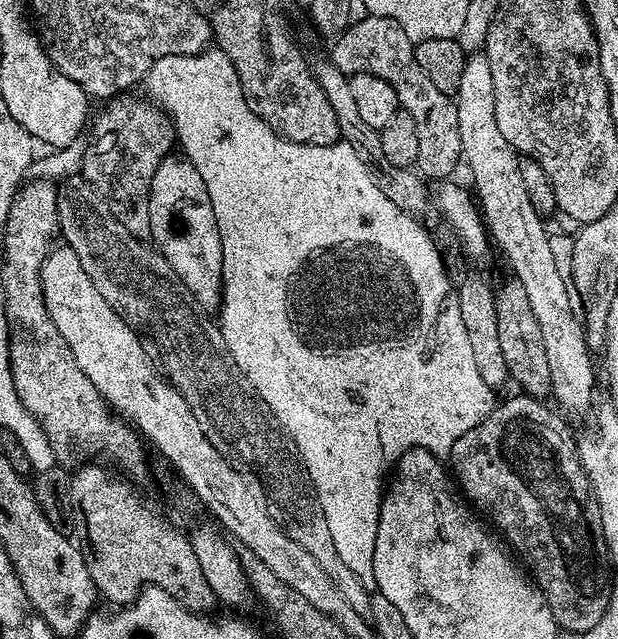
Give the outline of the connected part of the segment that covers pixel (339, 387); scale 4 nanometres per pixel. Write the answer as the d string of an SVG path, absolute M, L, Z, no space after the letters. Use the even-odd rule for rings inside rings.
M209 48L209 49L207 49L207 50L205 50L205 51L204 51L204 53L202 53L202 54L179 54L179 55L178 55L178 56L165 56L165 57L164 57L164 58L163 58L163 59L162 59L162 60L158 60L158 61L157 61L157 62L155 62L155 64L154 64L154 65L153 65L153 66L152 66L152 73L151 73L151 75L150 75L150 83L151 83L151 82L152 82L152 94L151 94L151 93L150 93L150 96L151 96L151 99L152 99L152 100L153 100L153 101L154 101L154 102L155 102L155 103L156 103L156 105L157 105L157 106L159 106L159 107L161 107L161 108L162 108L162 109L164 109L164 111L166 111L166 113L168 113L168 117L169 117L169 118L171 118L171 119L172 119L172 123L174 123L174 125L176 125L176 137L177 137L177 139L178 139L178 146L179 146L179 149L181 149L181 148L182 148L182 149L184 149L184 150L181 150L181 151L182 151L182 154L183 154L183 157L186 157L186 158L189 158L189 160L191 160L191 162L192 162L192 163L193 163L193 164L194 164L194 168L198 168L198 176L202 176L202 184L206 184L206 192L207 192L207 193L208 193L208 195L209 195L209 196L210 196L210 204L211 204L211 205L212 205L212 207L214 207L214 209L216 209L216 233L217 233L217 234L219 234L219 235L221 235L221 236L222 236L222 237L223 237L223 239L224 239L224 240L223 240L223 242L222 242L222 284L223 284L223 285L224 285L224 293L223 293L223 295L222 295L222 297L221 297L221 299L220 299L220 308L219 308L219 311L218 311L218 325L219 325L219 328L220 328L220 331L221 331L221 332L222 332L222 336L223 336L223 337L224 337L224 346L225 346L225 347L226 347L226 349L228 349L228 351L229 351L229 352L230 352L230 356L231 356L231 357L232 357L232 359L233 359L233 360L234 360L234 361L235 361L235 362L236 362L236 363L237 363L237 364L238 364L238 368L242 368L242 372L243 372L243 373L244 373L244 375L245 375L245 376L246 376L246 380L250 380L250 384L251 384L251 385L252 385L252 386L253 386L253 387L254 387L254 389L255 389L255 390L256 390L256 392L257 392L257 394L259 394L259 395L261 395L261 396L262 396L262 397L263 397L263 399L264 399L264 401L265 401L265 402L267 402L267 403L269 403L269 404L270 404L270 405L271 405L271 407L272 407L272 410L273 410L273 411L274 411L274 412L275 412L275 413L276 413L276 414L281 414L281 416L283 416L283 418L284 418L284 423L285 423L285 424L290 424L290 428L291 428L291 430L292 430L292 435L293 435L293 436L294 436L294 437L296 437L296 442L300 442L300 450L304 450L304 458L308 458L308 470L313 470L313 472L314 472L314 477L316 477L316 487L318 487L318 489L319 489L319 490L320 490L320 491L319 491L319 495L320 495L320 503L321 503L321 504L322 504L322 516L326 516L326 525L328 525L328 527L330 527L330 536L331 536L331 537L332 537L332 539L334 539L334 548L335 548L335 550L337 550L337 551L338 551L338 556L339 556L339 558L341 558L341 559L342 559L342 561L343 561L343 562L345 562L345 563L346 563L346 568L350 568L350 572L354 572L354 576L358 576L358 580L362 580L362 584L363 584L363 585L364 585L364 587L366 587L366 588L367 588L367 589L368 589L368 590L369 590L369 591L370 591L370 592L372 592L372 591L375 591L375 590L376 590L376 581L375 581L375 580L374 580L374 556L373 556L373 555L372 555L372 553L370 553L370 548L371 548L371 547L373 547L373 546L375 546L375 544L376 544L376 537L377 537L377 536L378 536L378 520L379 520L379 519L380 519L380 499L381 499L381 497L382 497L382 495L383 495L383 493L384 493L384 491L385 491L385 489L386 489L386 475L387 475L387 474L388 474L388 473L389 473L389 471L391 471L391 470L392 470L392 469L393 469L393 467L395 467L395 465L396 465L396 462L397 462L397 461L398 461L398 459L399 459L399 458L401 458L401 456L403 456L403 455L404 455L404 454L405 454L405 452L406 452L406 451L407 451L407 450L415 450L415 449L418 449L418 450L429 450L429 451L430 451L430 453L431 453L431 454L435 454L435 455L436 455L436 457L437 457L437 458L439 458L439 459L441 459L441 460L444 460L444 459L447 459L447 456L448 456L448 453L450 453L450 452L451 452L451 450L452 450L452 449L453 449L453 448L454 448L454 440L458 440L458 436L462 436L462 432L468 432L468 431L469 431L469 430L471 430L471 429L472 429L472 428L474 428L474 427L476 427L476 426L477 426L477 425L478 425L478 424L480 424L480 423L481 423L481 422L482 422L482 420L484 420L484 419L485 419L485 416L483 416L483 414L462 414L462 362L464 362L464 356L468 356L468 353L469 353L469 347L468 347L468 341L465 341L465 339L464 339L464 338L463 338L463 335L462 335L462 333L463 333L463 332L464 332L464 331L466 331L466 328L465 328L465 327L464 327L464 325L463 325L463 324L462 324L462 316L461 316L461 315L460 315L460 309L459 309L459 307L457 307L457 306L456 306L456 297L455 297L455 295L452 295L452 294L448 294L448 295L446 295L446 296L442 296L442 295L440 295L440 286L438 286L438 284L436 284L436 280L434 280L434 284L432 284L432 278L436 278L436 276L438 276L438 278L440 278L440 273L442 273L442 272L443 272L443 271L444 271L444 270L445 270L445 269L446 269L446 266L438 266L438 259L439 259L439 258L441 258L441 257L442 257L442 254L441 254L441 251L440 251L440 250L438 250L438 251L436 251L436 246L435 246L435 244L434 244L434 243L432 243L432 238L431 238L431 236L430 236L430 235L428 235L428 234L427 234L427 232L426 232L426 231L424 231L424 230L423 230L423 228L422 228L422 227L420 227L420 226L419 226L419 224L418 224L418 223L416 223L416 222L415 222L415 220L414 220L414 219L412 219L412 218L415 218L415 217L413 217L413 215L412 215L412 214L411 214L411 213L409 213L409 211L406 211L406 210L403 210L403 209L402 209L402 208L398 208L398 204L397 204L397 203L396 203L396 202L395 202L395 201L394 201L394 200L390 200L390 199L389 199L389 198L387 198L387 196L386 196L386 195L385 195L385 194L384 194L384 193L383 193L383 192L382 192L382 188L381 188L381 187L380 187L380 186L377 186L377 184L376 184L376 179L375 179L375 177L374 177L374 174L373 174L373 171L371 171L371 172L370 172L370 171L368 171L368 169L370 169L370 166L369 166L369 163L368 163L368 162L367 162L367 161L365 161L365 159L364 159L364 158L363 158L363 157L361 157L361 155L360 155L360 158L361 158L361 159L360 159L360 158L359 158L359 156L358 156L358 155L356 155L356 150L357 150L357 147L356 147L356 146L355 146L355 145L353 145L353 143L352 143L352 142L351 142L351 141L348 141L348 140L337 140L337 141L334 141L334 142L331 142L331 144L329 144L329 145L328 145L328 146L315 146L315 145L314 145L314 144L302 144L302 143L301 143L301 142L291 142L291 140L289 140L289 138L281 138L281 137L280 137L280 135L279 135L279 134L276 134L276 133L275 133L275 132L274 132L274 131L272 131L272 129L270 129L270 127L269 127L269 126L268 126L268 125L267 125L267 124L266 124L266 123L265 123L265 122L264 122L264 121L262 121L262 119L260 119L260 118L259 118L259 117L258 117L258 116L254 116L254 112L250 112L250 108L249 108L249 107L248 107L248 105L247 105L247 104L246 104L246 96L242 96L242 84L241 84L241 83L240 83L240 81L239 81L239 80L238 80L238 72L234 72L234 64L230 64L230 60L229 60L229 59L228 59L228 57L226 57L226 56L225 56L225 54L224 54L224 53L223 53L223 52L222 52L222 51L221 51L221 50L220 50L220 49L219 49L219 48Z

